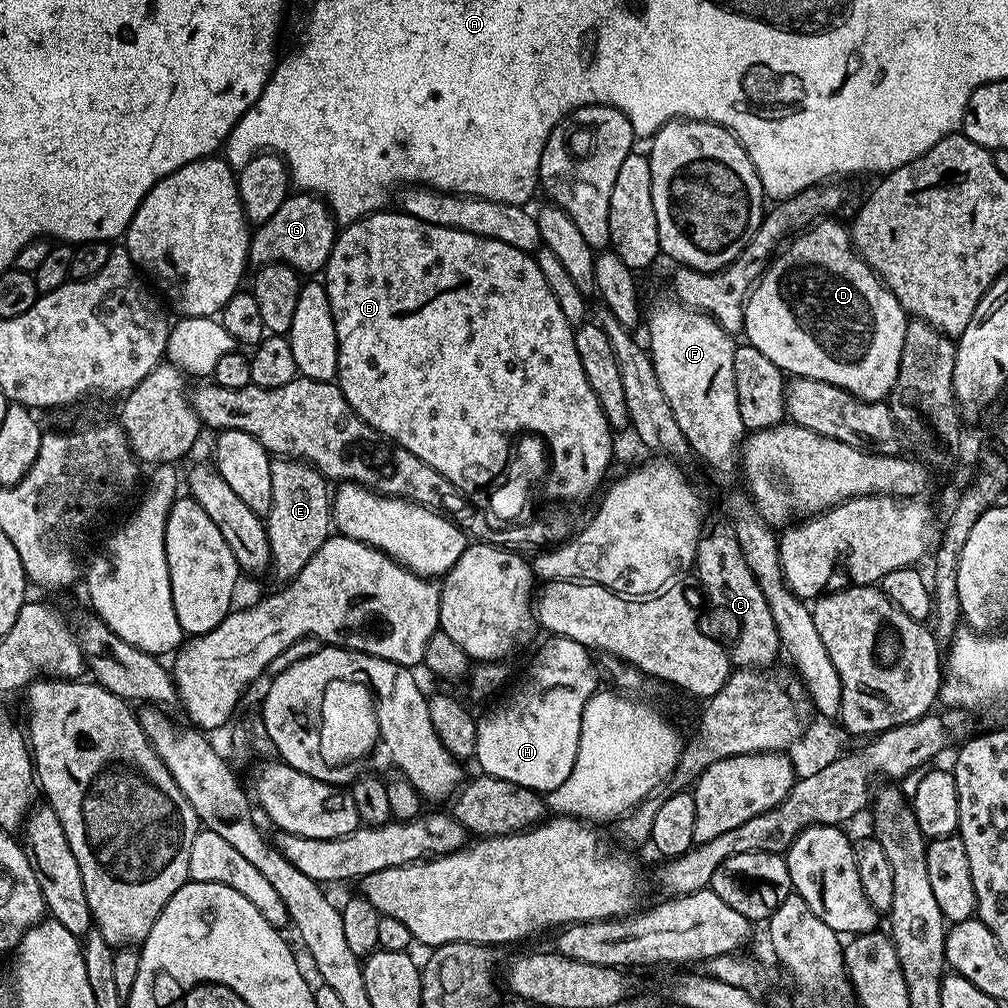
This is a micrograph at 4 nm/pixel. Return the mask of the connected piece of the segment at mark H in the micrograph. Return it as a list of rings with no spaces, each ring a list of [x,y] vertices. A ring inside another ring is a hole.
[[[549,635],[548,641],[536,652],[536,657],[528,664],[520,685],[508,696],[505,704],[496,704],[476,722],[475,763],[480,763],[479,771],[485,776],[505,779],[539,794],[553,792],[574,770],[574,758],[578,758],[578,742],[582,730],[582,710],[584,704],[598,690],[596,684],[601,673],[598,664],[592,661],[593,653],[574,642],[574,638]]]

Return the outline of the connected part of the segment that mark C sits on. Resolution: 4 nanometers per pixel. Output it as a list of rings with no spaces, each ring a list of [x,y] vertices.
[[[718,524],[713,530],[708,529],[701,535],[696,551],[696,562],[694,572],[698,574],[698,580],[706,594],[710,604],[710,624],[706,626],[709,635],[723,638],[725,648],[728,652],[728,659],[733,667],[768,668],[781,653],[780,639],[778,638],[777,626],[774,625],[773,615],[770,614],[769,603],[766,596],[758,586],[754,574],[751,573],[746,563],[746,558],[742,555],[742,548],[738,544],[737,536],[734,534],[731,525]]]

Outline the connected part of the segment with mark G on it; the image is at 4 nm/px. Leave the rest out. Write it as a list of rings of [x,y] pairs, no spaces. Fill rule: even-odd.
[[[297,191],[278,206],[278,211],[272,215],[267,222],[255,225],[248,242],[248,259],[253,265],[263,266],[265,264],[288,264],[292,269],[301,274],[320,274],[328,267],[328,259],[332,248],[336,244],[338,225],[331,208],[324,203],[319,196],[313,196],[311,192]]]

